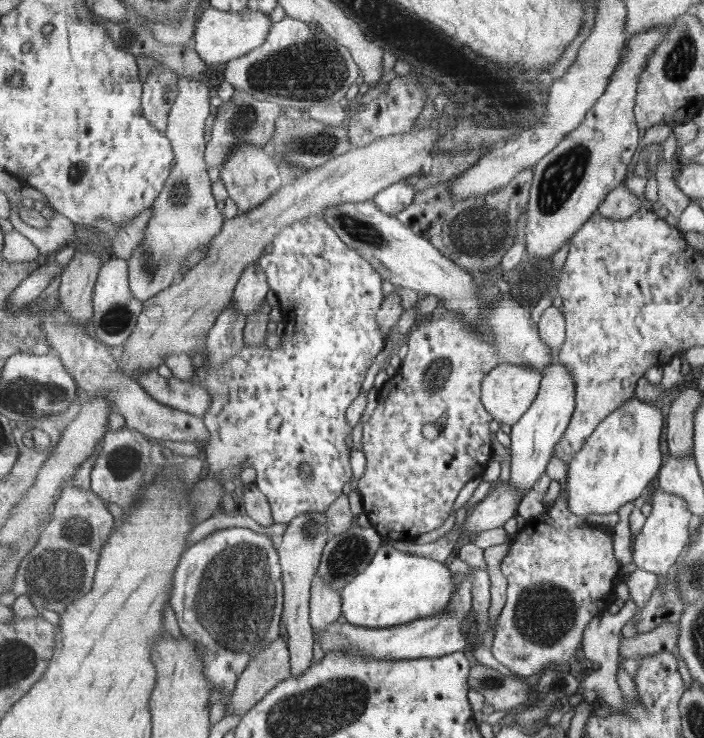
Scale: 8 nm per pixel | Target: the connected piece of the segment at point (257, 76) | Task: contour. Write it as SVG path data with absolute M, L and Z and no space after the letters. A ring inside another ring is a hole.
M285 16L275 19L271 32L267 35L267 40L263 45L241 58L226 63L224 81L231 84L234 89L247 92L256 99L267 94L267 96L287 96L293 100L320 100L323 102L323 98L333 96L339 90L349 88L353 82L357 82L360 68L355 66L356 62L353 62L349 52L316 26Z

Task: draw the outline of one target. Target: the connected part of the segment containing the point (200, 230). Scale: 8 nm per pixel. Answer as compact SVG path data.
M180 78L180 94L171 109L165 132L174 145L175 164L163 192L152 205L153 218L145 240L127 261L130 265L130 288L143 303L176 282L189 253L210 245L227 220L215 207L217 201L207 174L205 153L209 144L205 142L205 120L211 116L211 94L207 84L203 83L205 81Z

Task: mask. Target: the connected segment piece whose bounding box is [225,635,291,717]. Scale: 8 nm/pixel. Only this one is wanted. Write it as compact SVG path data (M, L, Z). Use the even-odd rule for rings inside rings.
M279 635L279 639L275 640L275 643L271 643L271 647L261 651L245 667L246 670L242 672L239 682L235 685L235 694L230 696L230 700L225 705L225 715L227 716L244 717L261 700L264 700L264 697L277 685L291 677L291 662L289 662L287 640Z

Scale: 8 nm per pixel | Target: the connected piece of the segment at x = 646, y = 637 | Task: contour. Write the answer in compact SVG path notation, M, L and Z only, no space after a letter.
M667 622L655 630L638 633L635 637L622 637L620 658L639 660L641 657L661 651L677 652L677 645L679 645L679 622Z

